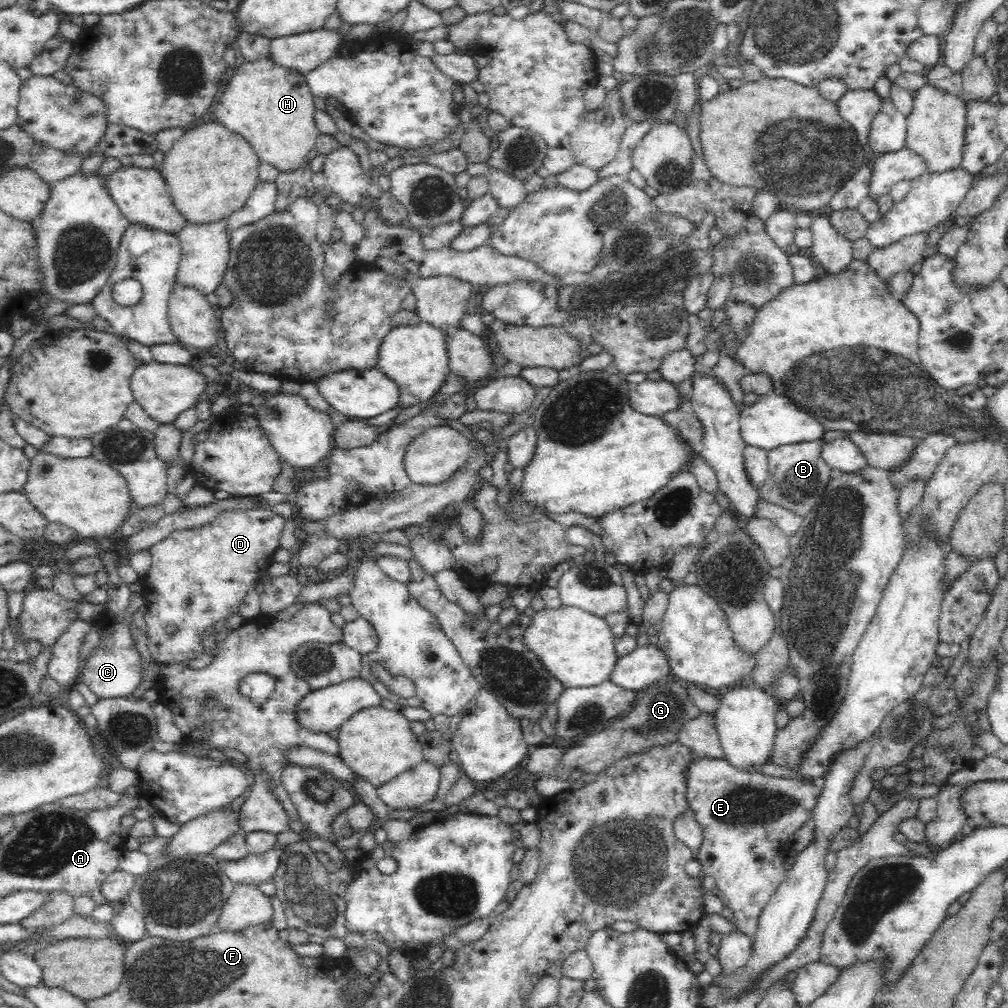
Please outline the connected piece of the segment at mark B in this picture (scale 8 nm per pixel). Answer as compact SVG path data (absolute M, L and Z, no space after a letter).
M823 440L787 444L767 451L768 478L758 489L759 496L772 504L806 516L823 496L830 478L830 466L821 457Z

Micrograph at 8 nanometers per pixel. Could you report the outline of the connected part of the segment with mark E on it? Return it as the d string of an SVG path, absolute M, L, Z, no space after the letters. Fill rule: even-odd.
M696 757L685 770L686 796L689 807L700 825L703 839L695 855L701 871L714 877L716 892L734 912L734 927L748 936L757 931L759 916L768 900L780 888L786 876L782 848L790 844L790 838L805 823L812 823L812 815L822 784L803 783L792 778L774 777L755 771L732 767L725 758Z

